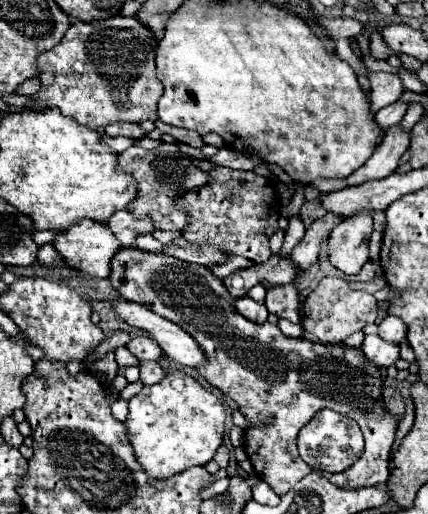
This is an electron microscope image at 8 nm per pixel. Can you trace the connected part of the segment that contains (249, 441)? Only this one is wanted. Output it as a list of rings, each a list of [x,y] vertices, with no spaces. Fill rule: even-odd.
[[[121,248],[121,252],[113,258],[111,268],[111,284],[119,290],[125,300],[137,302],[153,310],[155,314],[181,324],[205,350],[209,360],[201,364],[199,374],[215,388],[219,388],[225,396],[235,400],[245,418],[249,418],[255,426],[245,432],[245,452],[261,480],[265,480],[277,496],[283,496],[297,484],[303,476],[315,472],[309,464],[305,464],[297,452],[297,434],[299,430],[323,408],[331,408],[339,414],[353,418],[365,436],[365,450],[361,458],[341,474],[325,474],[333,484],[347,486],[347,488],[363,488],[363,486],[377,486],[389,480],[389,454],[397,432],[397,416],[391,414],[383,406],[383,380],[381,368],[369,362],[361,348],[351,348],[345,344],[317,344],[307,338],[289,338],[285,336],[275,324],[253,324],[245,320],[235,308],[233,298],[225,290],[223,282],[217,280],[209,268],[199,264],[189,264],[177,258],[169,258],[165,254],[149,254],[137,248]],[[273,416],[273,424],[265,424],[263,420]]]

